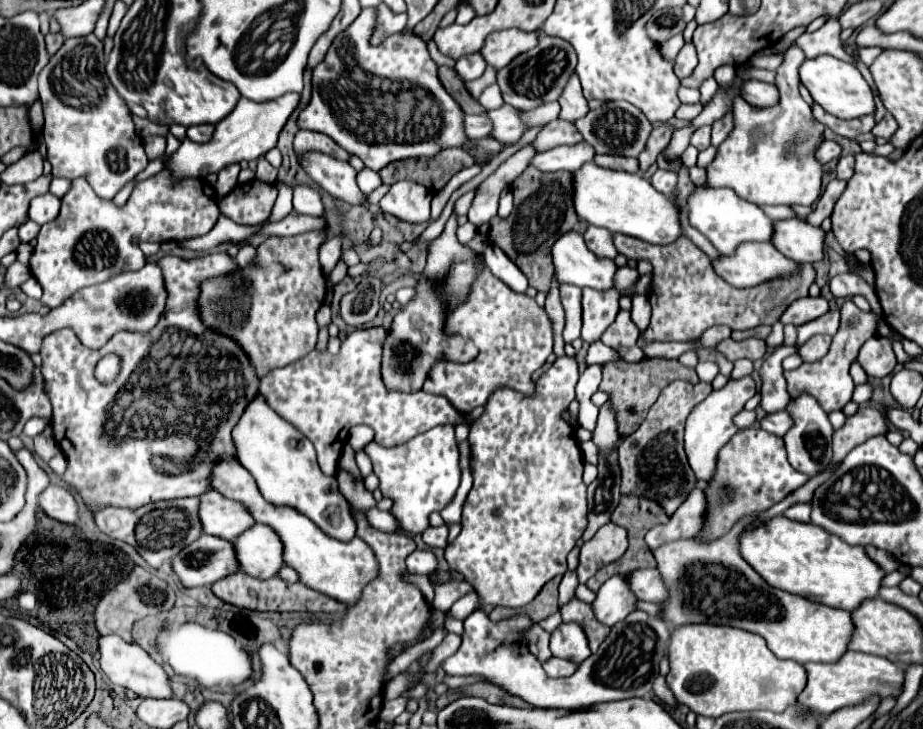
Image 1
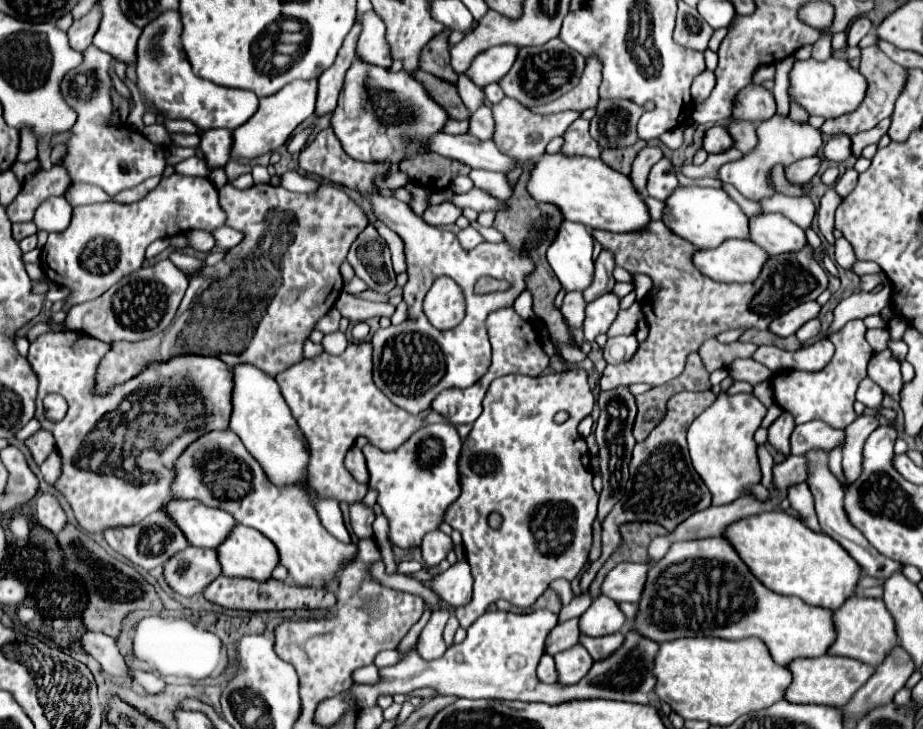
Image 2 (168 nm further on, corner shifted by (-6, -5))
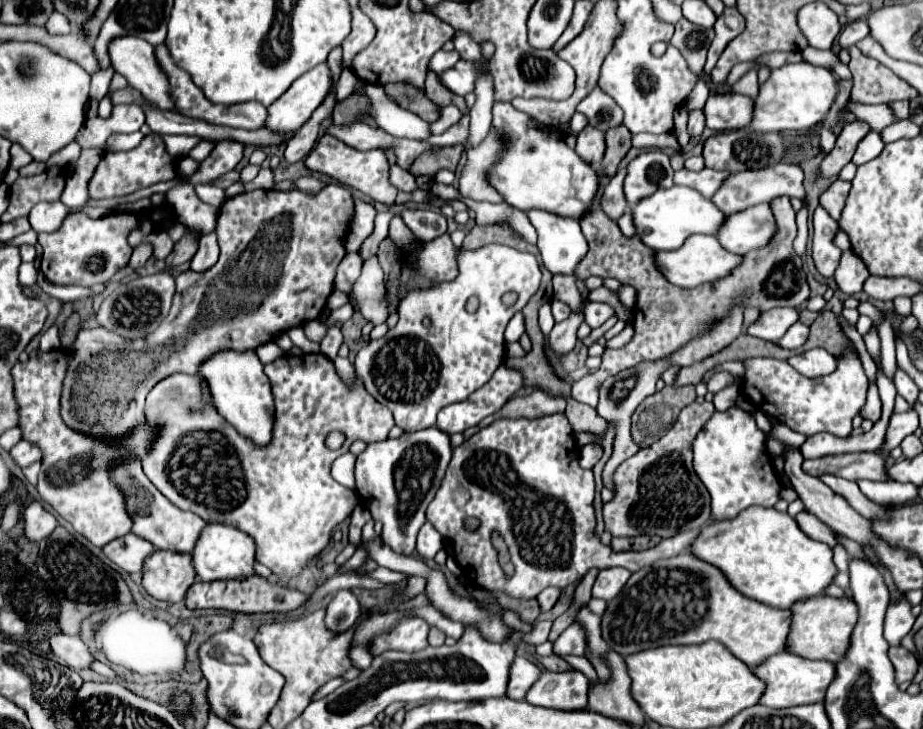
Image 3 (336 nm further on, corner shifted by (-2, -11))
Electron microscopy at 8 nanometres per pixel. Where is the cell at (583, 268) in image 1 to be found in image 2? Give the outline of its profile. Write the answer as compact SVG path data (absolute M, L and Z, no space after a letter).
M565 222L549 246L547 262L565 292L585 290L593 282L593 238L583 224Z

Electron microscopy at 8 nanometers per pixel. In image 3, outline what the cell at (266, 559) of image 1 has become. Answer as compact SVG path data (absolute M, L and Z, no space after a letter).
M207 524L195 542L191 560L193 560L197 580L201 580L201 582L249 576L249 574L253 574L253 564L255 564L253 538L249 538L247 534L241 534L241 530L233 530L233 526Z

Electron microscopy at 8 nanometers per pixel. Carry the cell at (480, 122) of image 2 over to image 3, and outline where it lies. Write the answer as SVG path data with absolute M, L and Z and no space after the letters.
M463 116L455 126L451 126L451 128L445 130L443 134L439 134L439 136L429 136L429 138L425 138L423 142L431 144L431 146L453 146L453 144L457 144L457 142L465 144L467 128L469 128L469 116Z

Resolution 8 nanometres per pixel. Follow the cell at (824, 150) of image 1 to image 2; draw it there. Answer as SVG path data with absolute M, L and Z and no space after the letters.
M811 156L811 158L799 160L797 164L793 164L793 168L789 168L789 172L785 172L785 174L787 174L787 180L793 180L797 184L805 184L819 172L819 166L821 166L821 158Z

